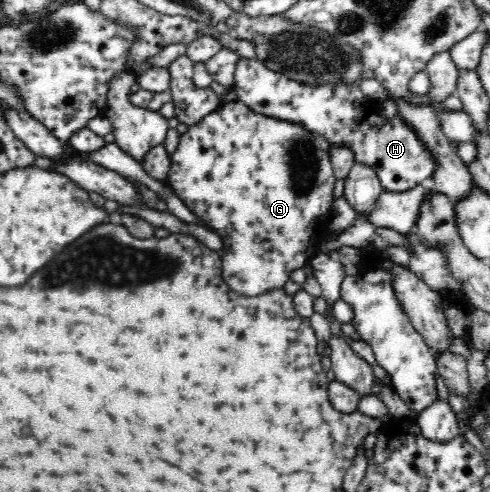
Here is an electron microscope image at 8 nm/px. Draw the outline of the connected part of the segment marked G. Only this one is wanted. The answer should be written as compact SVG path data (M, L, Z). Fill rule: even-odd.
M239 100L223 103L217 111L205 115L200 120L197 125L188 127L188 131L180 135L179 146L171 155L171 169L169 169L166 184L171 187L175 195L193 214L196 214L207 223L208 229L213 229L215 233L221 236L223 249L219 251L219 254L221 254L223 280L231 286L233 291L245 296L256 296L269 290L283 288L289 279L289 274L293 270L305 267L311 257L319 251L320 244L324 242L324 239L331 235L329 231L329 216L336 201L333 189L335 189L334 183L337 181L335 172L333 172L333 166L331 166L330 149L332 145L319 133L308 131L297 123L290 123L289 121L282 121L281 119L259 114L252 111L245 103Z

